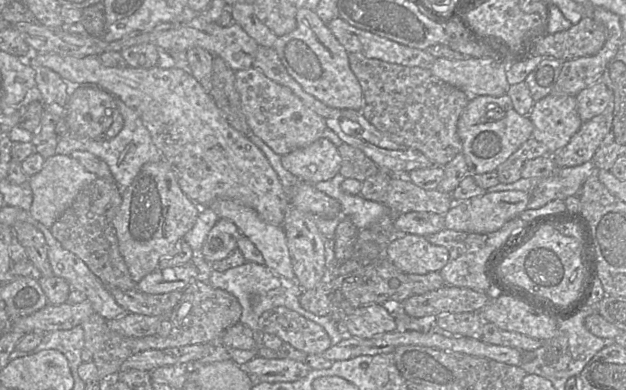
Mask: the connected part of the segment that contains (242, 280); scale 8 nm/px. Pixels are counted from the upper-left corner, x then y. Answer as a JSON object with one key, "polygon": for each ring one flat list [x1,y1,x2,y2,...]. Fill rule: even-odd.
{"polygon":[[254,262,244,263,241,266,228,269,224,272,212,269,208,277,208,283,214,287,224,290,233,296,235,296,242,307,242,315,240,323,247,326,253,331,254,339,256,342,256,348,250,350,240,349,228,349,228,356,233,362,239,366,244,366,246,363,255,358,258,354,258,349,262,347,262,332,258,329,258,320,260,316,272,308,283,306,290,310,293,310,311,320,320,326,322,326,331,339,331,344,335,345,339,343,345,336,342,327,336,323,329,316,319,316,313,314,301,307,299,297,302,293,302,288,296,280,287,279,278,273,274,272,266,265,259,265]]}

